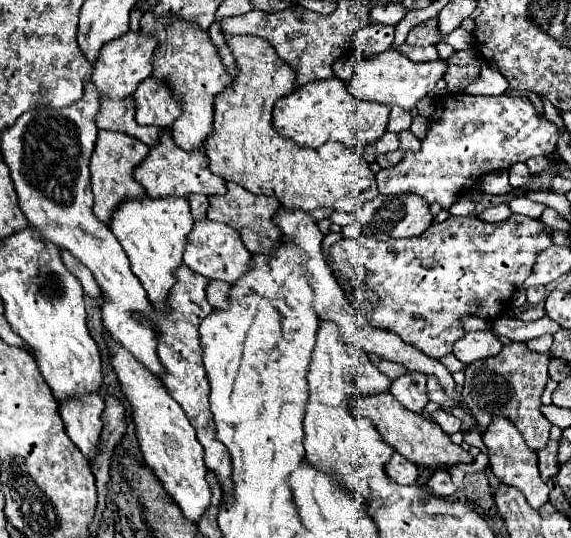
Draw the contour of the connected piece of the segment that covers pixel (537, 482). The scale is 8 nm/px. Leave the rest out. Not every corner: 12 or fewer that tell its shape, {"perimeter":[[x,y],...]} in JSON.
{"perimeter":[[493,417],[483,433],[495,477],[541,507],[549,487],[517,427]]}

